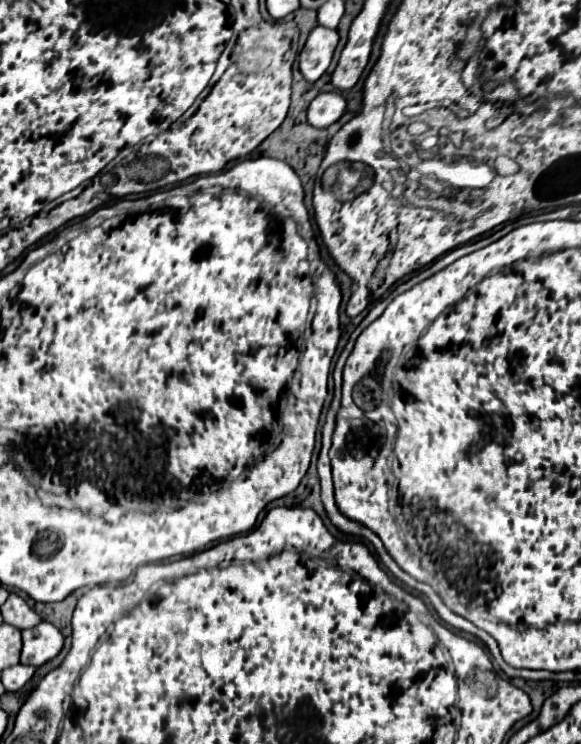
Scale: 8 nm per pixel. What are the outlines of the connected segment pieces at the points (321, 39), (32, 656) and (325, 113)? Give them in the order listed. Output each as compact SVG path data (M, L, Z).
M316 26L310 32L308 42L300 52L300 72L308 82L316 82L328 70L336 44L338 44L336 30Z
M40 622L34 628L22 632L22 642L24 646L20 662L30 666L42 666L60 652L64 638L56 626Z
M334 92L318 94L308 108L308 120L316 128L328 128L334 122L338 122L344 112L346 112L346 100L340 94Z

